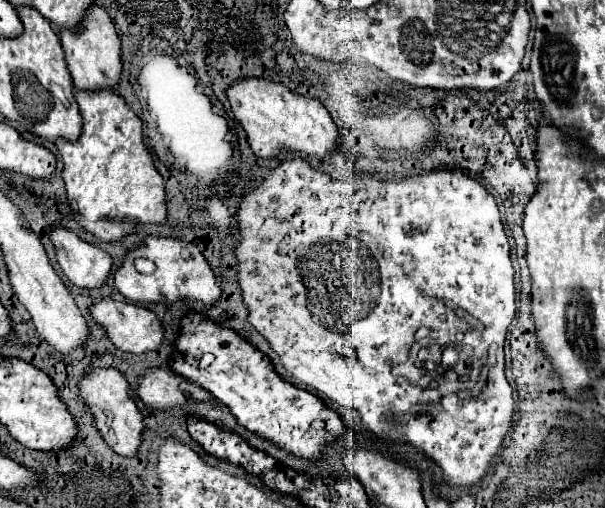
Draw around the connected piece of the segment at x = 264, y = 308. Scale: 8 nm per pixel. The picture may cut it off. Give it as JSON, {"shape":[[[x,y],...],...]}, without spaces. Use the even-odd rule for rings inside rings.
{"shape":[[[292,159],[292,161],[282,161],[268,177],[266,181],[252,191],[250,195],[246,195],[246,199],[240,203],[240,211],[238,211],[238,221],[240,221],[240,243],[236,247],[236,255],[240,261],[240,269],[238,269],[238,283],[242,287],[242,297],[244,303],[250,311],[248,321],[250,325],[262,333],[270,347],[280,355],[282,365],[286,367],[286,371],[296,377],[300,383],[310,385],[314,389],[318,389],[320,393],[324,393],[328,399],[336,401],[342,407],[351,407],[358,411],[362,419],[362,423],[376,433],[378,437],[384,437],[384,433],[394,431],[402,433],[404,441],[392,441],[388,439],[386,445],[390,451],[400,453],[402,445],[410,445],[414,449],[418,449],[422,455],[430,457],[434,463],[440,465],[442,469],[442,477],[444,483],[448,487],[454,489],[470,489],[476,483],[480,483],[486,477],[486,471],[492,463],[492,459],[500,453],[504,439],[508,435],[508,431],[512,429],[512,421],[514,421],[514,407],[510,407],[510,383],[506,381],[504,375],[504,357],[496,357],[496,365],[488,369],[486,373],[486,383],[482,383],[480,391],[476,395],[470,395],[468,391],[454,391],[448,393],[448,389],[438,391],[427,388],[434,378],[424,379],[416,385],[412,385],[402,376],[395,375],[392,370],[397,365],[407,362],[409,353],[415,344],[421,344],[415,365],[422,368],[424,371],[427,367],[424,364],[427,362],[436,362],[436,356],[428,356],[428,347],[439,345],[442,348],[447,348],[453,343],[454,338],[451,338],[451,316],[456,316],[451,307],[460,307],[466,313],[470,313],[474,319],[482,319],[482,325],[486,331],[492,331],[492,339],[494,343],[502,343],[504,335],[508,331],[510,321],[514,319],[516,307],[514,307],[514,269],[510,263],[510,245],[508,245],[508,237],[504,233],[504,227],[500,223],[500,213],[498,213],[498,205],[494,201],[494,197],[472,177],[460,173],[460,171],[434,171],[428,175],[418,175],[418,177],[408,177],[402,181],[376,181],[376,179],[360,179],[360,181],[334,181],[328,175],[312,169],[304,159]],[[390,291],[398,293],[398,305],[390,305]]]}

